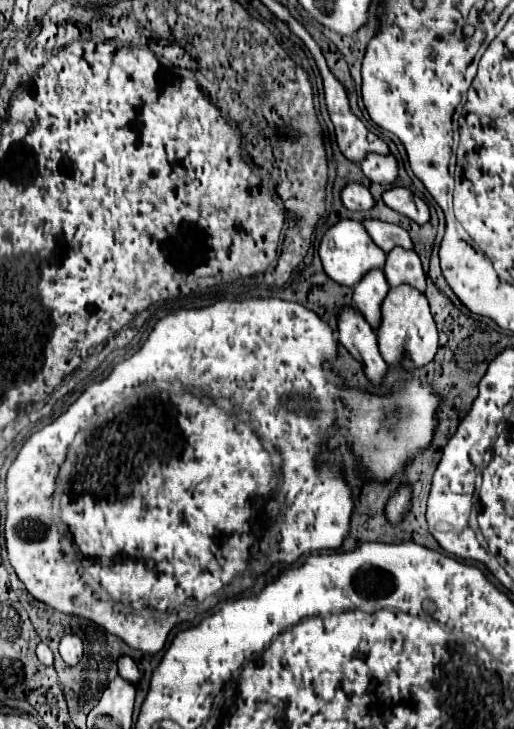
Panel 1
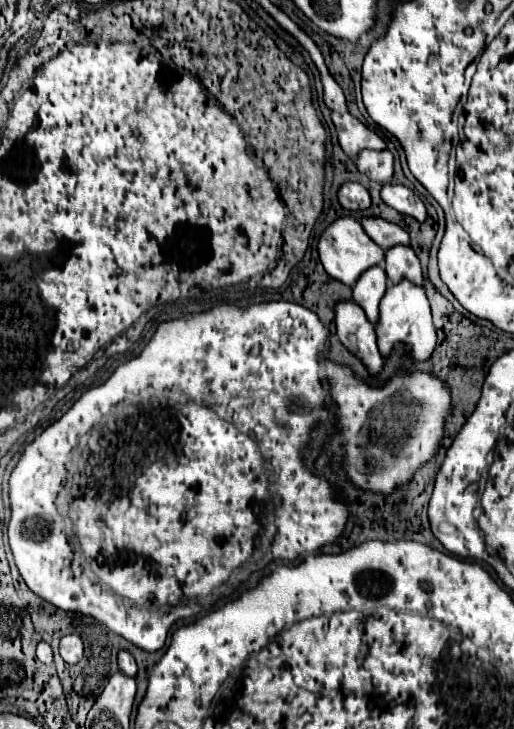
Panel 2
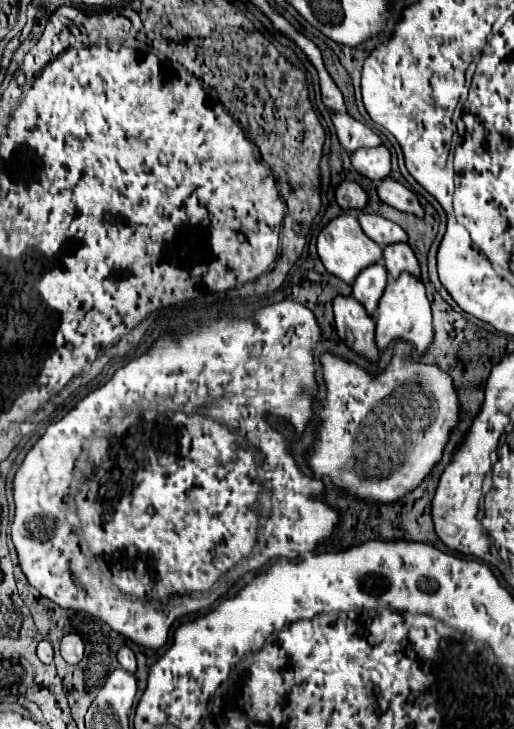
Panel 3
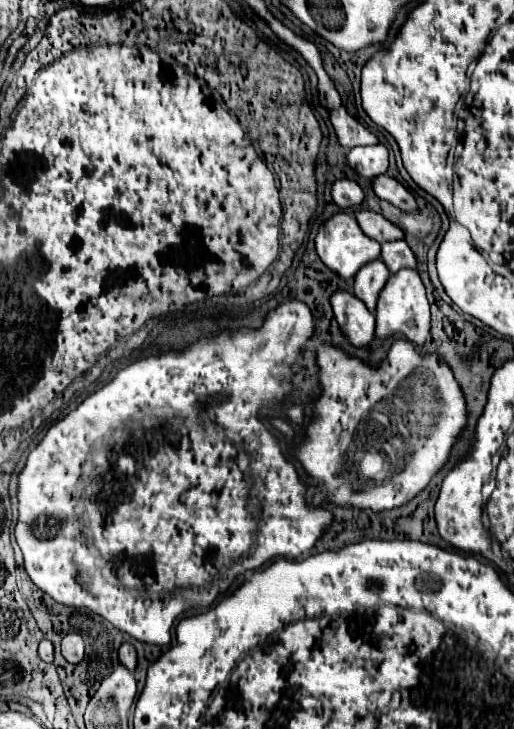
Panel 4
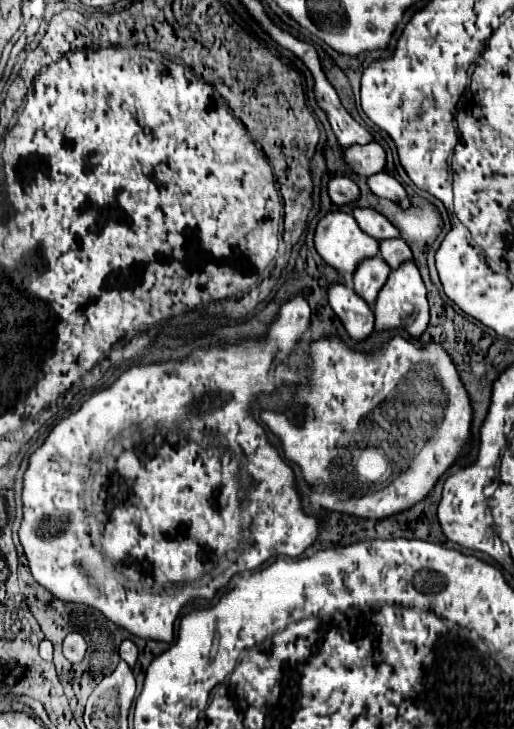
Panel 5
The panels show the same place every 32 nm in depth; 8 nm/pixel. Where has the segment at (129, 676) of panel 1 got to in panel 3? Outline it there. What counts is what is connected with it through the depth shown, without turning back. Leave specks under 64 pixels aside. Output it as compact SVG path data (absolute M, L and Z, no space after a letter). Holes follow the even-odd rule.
M122 646L122 648L120 648L120 652L118 652L118 662L120 662L120 666L122 666L126 672L130 672L130 674L136 672L136 658L134 658L134 652L132 652L128 646Z

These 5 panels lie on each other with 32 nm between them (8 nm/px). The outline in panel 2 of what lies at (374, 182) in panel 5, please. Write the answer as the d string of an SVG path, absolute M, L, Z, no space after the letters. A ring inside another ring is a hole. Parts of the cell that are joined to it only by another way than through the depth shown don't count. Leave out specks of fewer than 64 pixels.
M384 184L382 186L382 200L398 210L404 216L412 216L418 222L424 222L428 218L424 202L406 186L400 184Z

